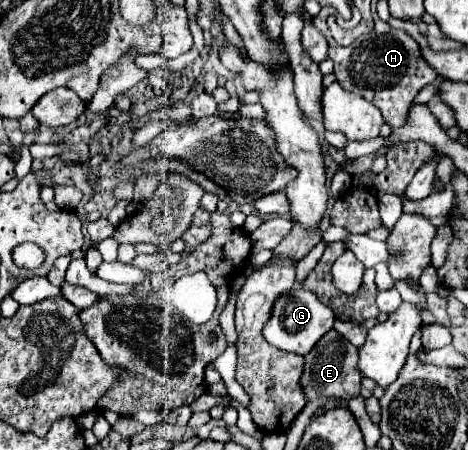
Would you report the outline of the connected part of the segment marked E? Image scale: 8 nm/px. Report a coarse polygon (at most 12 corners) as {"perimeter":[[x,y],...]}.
{"perimeter":[[329,331],[305,355],[307,399],[353,399],[359,349]]}

